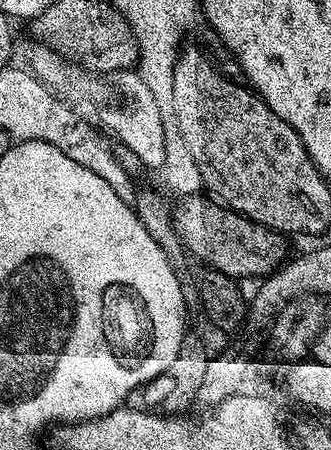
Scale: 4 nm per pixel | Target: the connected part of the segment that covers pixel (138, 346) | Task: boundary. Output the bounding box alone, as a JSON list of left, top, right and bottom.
[97,281,161,373]

